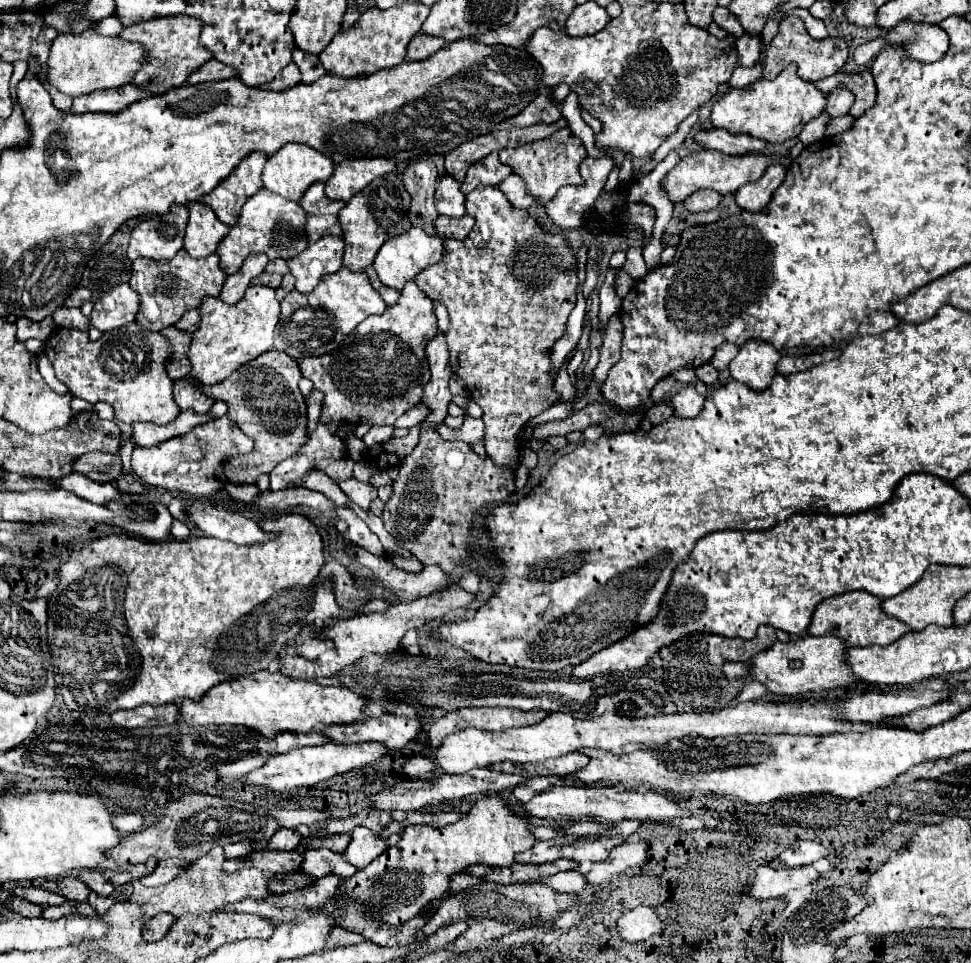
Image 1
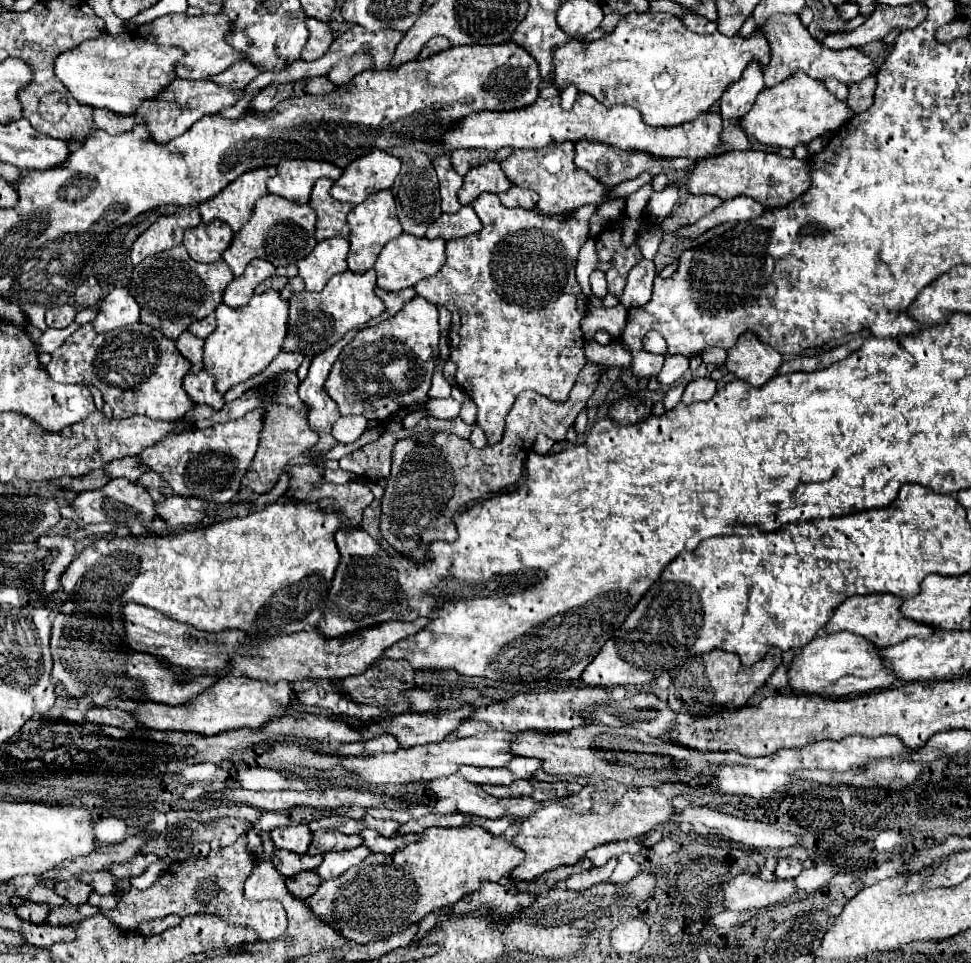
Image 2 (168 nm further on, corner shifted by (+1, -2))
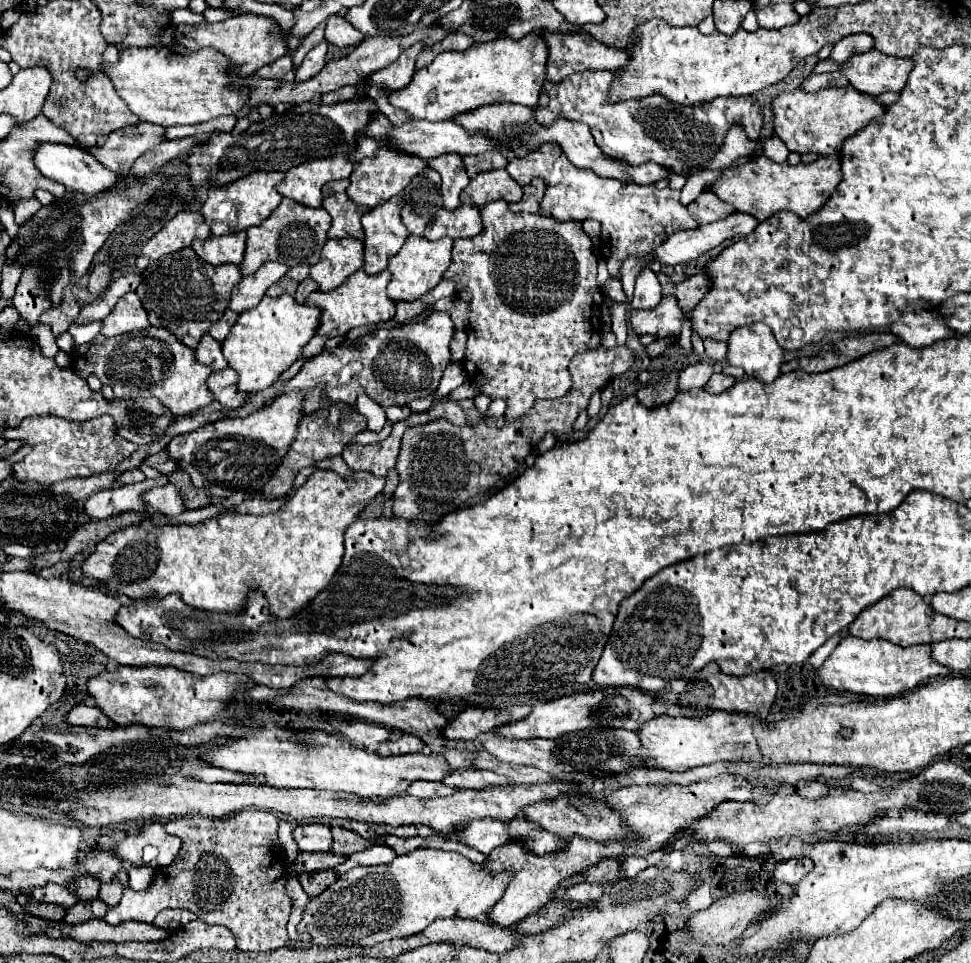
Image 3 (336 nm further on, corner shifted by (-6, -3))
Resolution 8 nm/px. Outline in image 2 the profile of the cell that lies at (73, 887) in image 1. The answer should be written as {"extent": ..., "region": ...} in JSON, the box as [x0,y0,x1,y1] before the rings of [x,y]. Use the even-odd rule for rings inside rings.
{"extent":[55,878,93,904],"region":[[[71,878],[71,880],[63,880],[63,882],[57,882],[55,884],[55,892],[63,898],[67,898],[71,904],[85,904],[89,894],[93,892],[93,888],[77,878]]]}

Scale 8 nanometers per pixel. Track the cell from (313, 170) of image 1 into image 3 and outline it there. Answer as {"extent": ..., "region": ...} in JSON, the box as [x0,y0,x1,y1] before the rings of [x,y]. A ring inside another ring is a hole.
{"extent":[276,155,352,207],"region":[[[336,155],[332,159],[314,159],[286,171],[286,177],[276,187],[276,191],[302,205],[320,207],[322,187],[330,181],[348,179],[350,173],[352,163],[344,155]]]}

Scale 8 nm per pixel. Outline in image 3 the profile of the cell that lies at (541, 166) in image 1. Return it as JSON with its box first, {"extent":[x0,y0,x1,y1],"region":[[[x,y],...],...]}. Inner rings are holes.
{"extent":[506,147,700,277],"region":[[[542,147],[530,153],[526,159],[510,159],[506,171],[518,185],[528,185],[532,177],[544,177],[548,187],[546,195],[540,203],[540,209],[558,221],[584,221],[596,219],[600,221],[602,244],[601,253],[606,259],[610,277],[618,277],[620,265],[626,255],[648,255],[654,251],[664,239],[680,229],[696,229],[700,227],[688,209],[680,203],[680,191],[662,189],[658,191],[654,185],[638,185],[638,183],[622,183],[618,179],[602,179],[594,175],[594,171],[584,171],[574,167],[568,159],[542,159],[556,157],[554,147]]]}

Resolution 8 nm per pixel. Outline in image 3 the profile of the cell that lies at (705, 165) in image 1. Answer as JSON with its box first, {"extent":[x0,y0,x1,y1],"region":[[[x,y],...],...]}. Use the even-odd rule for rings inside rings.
{"extent":[712,155,842,221],"region":[[[760,155],[752,161],[748,161],[742,167],[728,169],[724,175],[712,185],[712,191],[716,193],[718,199],[724,203],[734,205],[740,213],[748,213],[756,217],[758,221],[768,219],[776,211],[792,211],[800,219],[808,219],[814,215],[834,193],[842,179],[840,171],[840,157],[830,155],[830,157],[818,157],[810,165],[788,165],[788,163],[774,163],[772,159]]]}

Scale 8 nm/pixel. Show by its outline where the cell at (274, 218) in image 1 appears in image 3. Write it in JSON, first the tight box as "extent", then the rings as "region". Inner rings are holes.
{"extent":[240,199,330,275],"region":[[[282,199],[278,209],[260,225],[248,229],[248,241],[246,241],[246,253],[244,263],[240,265],[242,275],[252,275],[258,271],[258,267],[266,261],[278,261],[288,267],[306,263],[314,265],[320,259],[320,251],[326,243],[326,233],[330,229],[330,215],[326,209],[318,207],[304,207],[302,203],[296,203],[292,199]]]}

